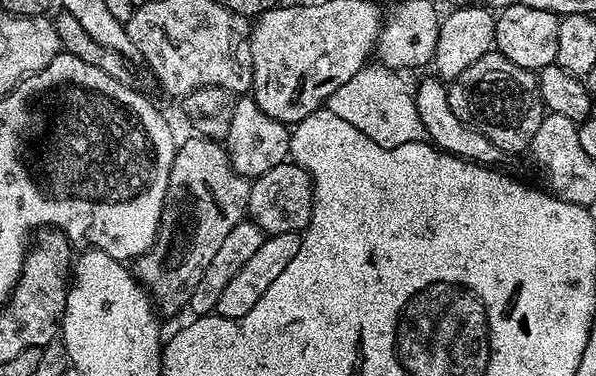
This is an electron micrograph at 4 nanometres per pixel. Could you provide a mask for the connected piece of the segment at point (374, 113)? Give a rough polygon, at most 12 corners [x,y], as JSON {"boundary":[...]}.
{"boundary":[[381,63],[325,107],[379,146],[422,141],[414,92]]}

